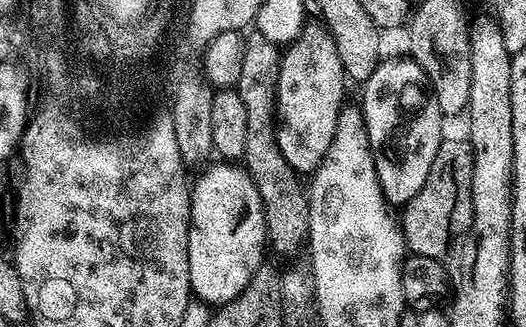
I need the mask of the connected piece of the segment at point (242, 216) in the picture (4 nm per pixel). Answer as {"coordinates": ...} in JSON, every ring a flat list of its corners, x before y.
{"coordinates":[[215,163,209,164,206,172,196,184,191,188,192,195,192,226,188,230,188,263,192,268,192,274,190,274,190,279,194,282,194,287,192,288,193,294,199,300,203,301,205,305,209,307,219,307,226,304,228,301,233,300,248,283,252,276,260,270,261,265,265,264,266,257,266,238,264,236,264,204,262,199,258,195,258,187,254,187,254,183,250,179,247,169,241,167,236,163,216,163,220,165,215,165]]}

